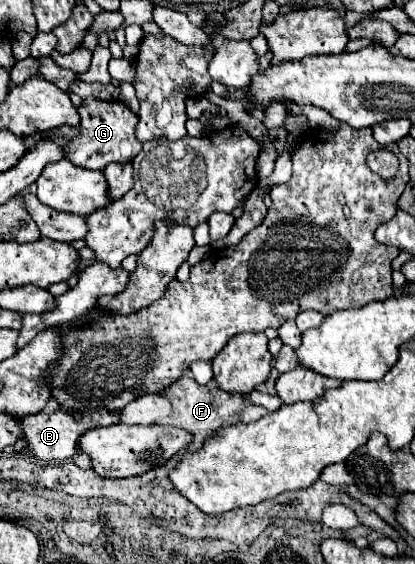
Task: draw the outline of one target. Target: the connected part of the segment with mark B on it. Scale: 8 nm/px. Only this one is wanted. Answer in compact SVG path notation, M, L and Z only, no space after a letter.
M104 408L98 410L88 410L82 414L70 414L66 410L54 410L50 414L40 412L34 416L24 416L20 422L22 428L22 440L26 442L26 448L40 460L44 462L62 462L74 454L78 454L78 438L92 430L92 428L100 428L100 426L112 426L118 422L118 414L116 412L108 412Z

